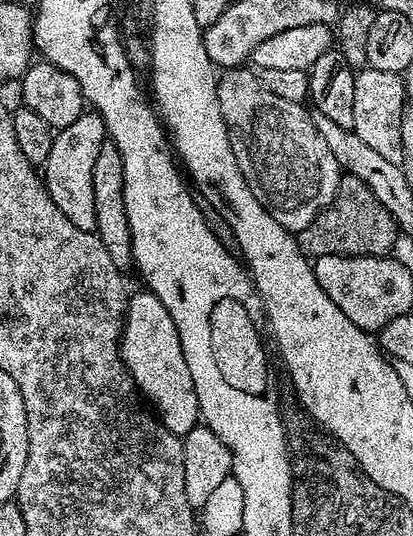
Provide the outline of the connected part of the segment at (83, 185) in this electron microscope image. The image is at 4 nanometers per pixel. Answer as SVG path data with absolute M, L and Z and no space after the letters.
M85 110L78 122L70 122L70 126L59 129L53 135L50 146L50 158L42 166L44 189L54 198L58 210L78 226L78 230L96 231L96 211L94 210L94 194L92 193L92 171L94 160L98 158L98 150L106 143L104 123L99 114Z

